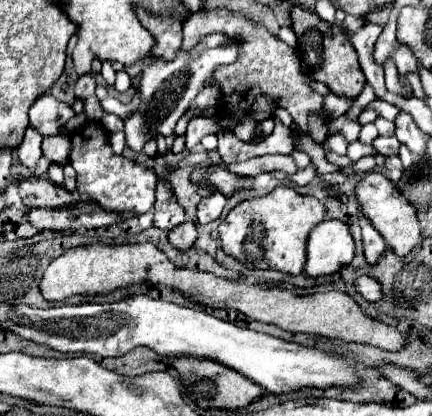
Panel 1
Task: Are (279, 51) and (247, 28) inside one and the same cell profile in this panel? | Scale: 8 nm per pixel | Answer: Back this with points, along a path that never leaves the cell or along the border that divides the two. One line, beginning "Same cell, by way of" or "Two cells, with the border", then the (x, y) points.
Same cell, by way of (262, 46)

